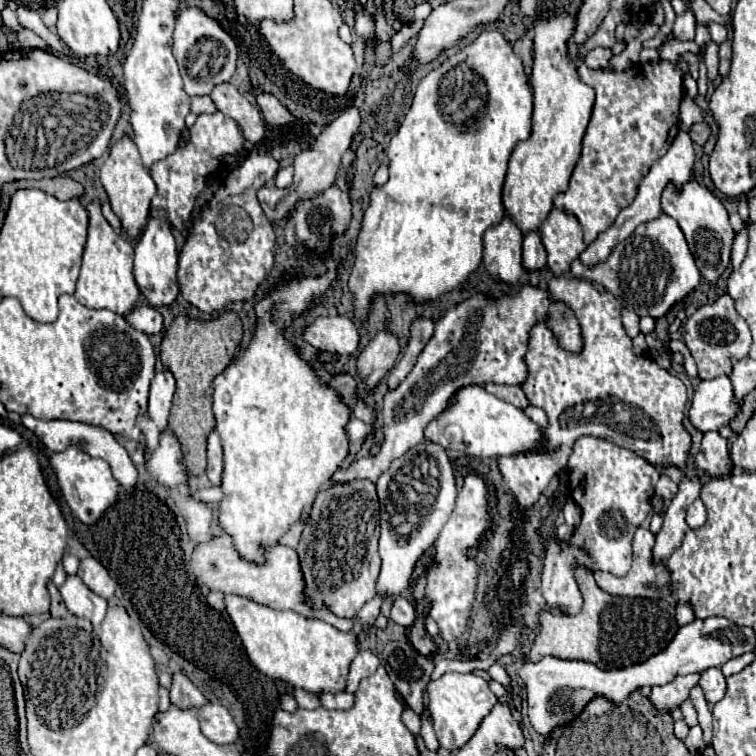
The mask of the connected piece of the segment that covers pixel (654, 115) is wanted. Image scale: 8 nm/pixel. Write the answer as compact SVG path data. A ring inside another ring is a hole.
M678 60L678 64L634 64L624 72L590 70L586 64L578 64L578 78L594 88L596 102L582 138L582 152L572 172L570 188L554 198L554 208L578 218L586 244L612 226L624 206L632 204L652 162L662 158L672 146L678 134L678 110L684 96L682 76L686 70L688 64L684 60Z

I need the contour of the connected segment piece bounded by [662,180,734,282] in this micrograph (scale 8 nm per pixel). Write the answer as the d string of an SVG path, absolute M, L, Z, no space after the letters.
M688 180L680 188L678 194L676 194L676 186L664 188L662 212L672 216L680 224L680 228L688 240L690 252L694 254L700 274L708 282L716 282L730 262L730 250L732 250L732 242L734 242L734 230L728 222L728 212L722 206L722 202L706 186L698 184L696 180Z

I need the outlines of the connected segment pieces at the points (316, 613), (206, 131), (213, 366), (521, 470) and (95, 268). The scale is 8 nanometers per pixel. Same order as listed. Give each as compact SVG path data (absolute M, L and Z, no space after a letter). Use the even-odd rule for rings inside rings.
M220 532L212 540L194 546L192 574L198 582L208 586L208 590L218 590L222 594L234 594L234 596L246 596L246 598L250 598L258 604L270 606L274 610L294 610L306 618L324 620L324 622L336 626L338 630L350 630L354 624L354 620L334 616L328 608L312 610L312 606L306 602L306 596L304 596L304 578L302 578L302 572L298 566L298 554L290 546L276 544L276 546L268 548L266 564L254 564L254 562L244 560L236 552L232 538L228 534Z
M220 112L214 114L200 114L194 128L190 130L190 140L184 146L178 146L174 154L170 154L166 160L160 160L152 166L150 174L152 180L158 186L158 192L152 200L154 208L164 208L168 212L170 224L180 230L184 222L190 218L194 202L198 194L206 188L206 178L220 166L220 156L241 151L244 148L244 138L240 136L240 130L236 122Z
M232 310L222 312L218 318L206 322L176 316L164 334L160 358L164 368L170 370L176 378L176 392L172 400L168 430L172 430L180 442L182 458L190 476L202 476L206 470L206 436L214 430L212 380L230 366L240 340L242 322L240 316Z
M566 276L552 278L546 290L554 302L564 302L578 318L584 348L580 352L564 350L556 342L552 330L548 328L548 318L544 318L530 330L528 350L524 356L524 362L528 366L528 378L520 384L520 388L524 390L532 406L538 406L546 412L548 426L542 430L544 438L548 438L548 446L552 446L556 454L516 454L516 458L500 458L500 472L506 480L508 490L516 496L518 506L530 508L538 500L540 492L548 486L550 478L562 468L566 468L574 440L582 436L598 436L618 446L630 448L632 452L636 452L654 466L676 466L680 470L686 468L692 438L682 424L688 402L684 382L672 376L668 370L660 368L656 360L650 358L648 354L634 354L632 338L624 332L620 320L620 302L616 302L616 298L610 292L598 292L590 282Z
M94 200L88 204L90 214L90 226L88 226L88 242L84 248L82 258L82 270L76 284L76 300L84 304L86 308L106 308L116 314L130 314L140 298L140 290L136 286L134 274L132 274L132 262L134 262L134 250L122 238L102 216L100 204Z

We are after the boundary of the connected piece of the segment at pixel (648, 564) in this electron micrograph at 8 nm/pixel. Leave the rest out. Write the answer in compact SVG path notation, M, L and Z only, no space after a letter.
M638 528L634 534L634 560L632 560L632 568L626 576L614 576L608 572L594 572L594 580L596 584L608 592L608 594L616 594L616 596L630 596L630 598L650 598L650 600L658 600L658 598L670 598L670 572L666 566L656 564L652 558L652 546L654 546L654 534L650 530Z

